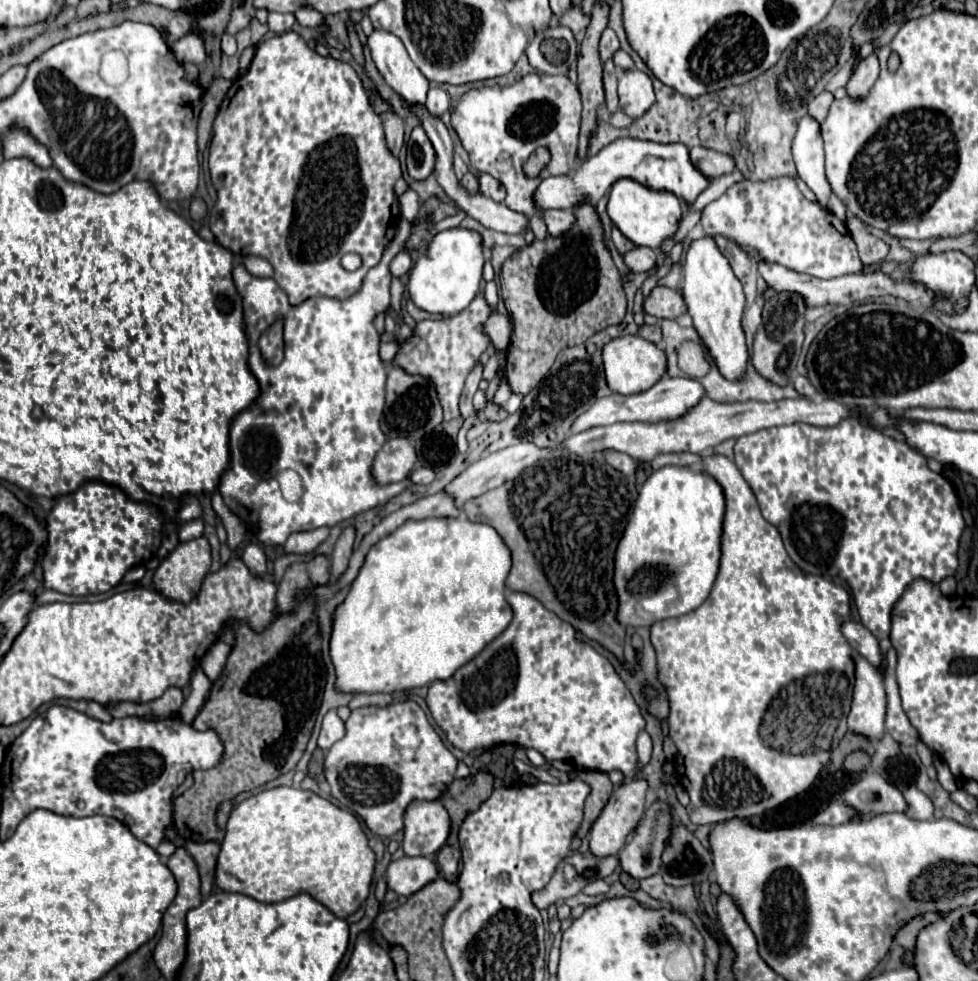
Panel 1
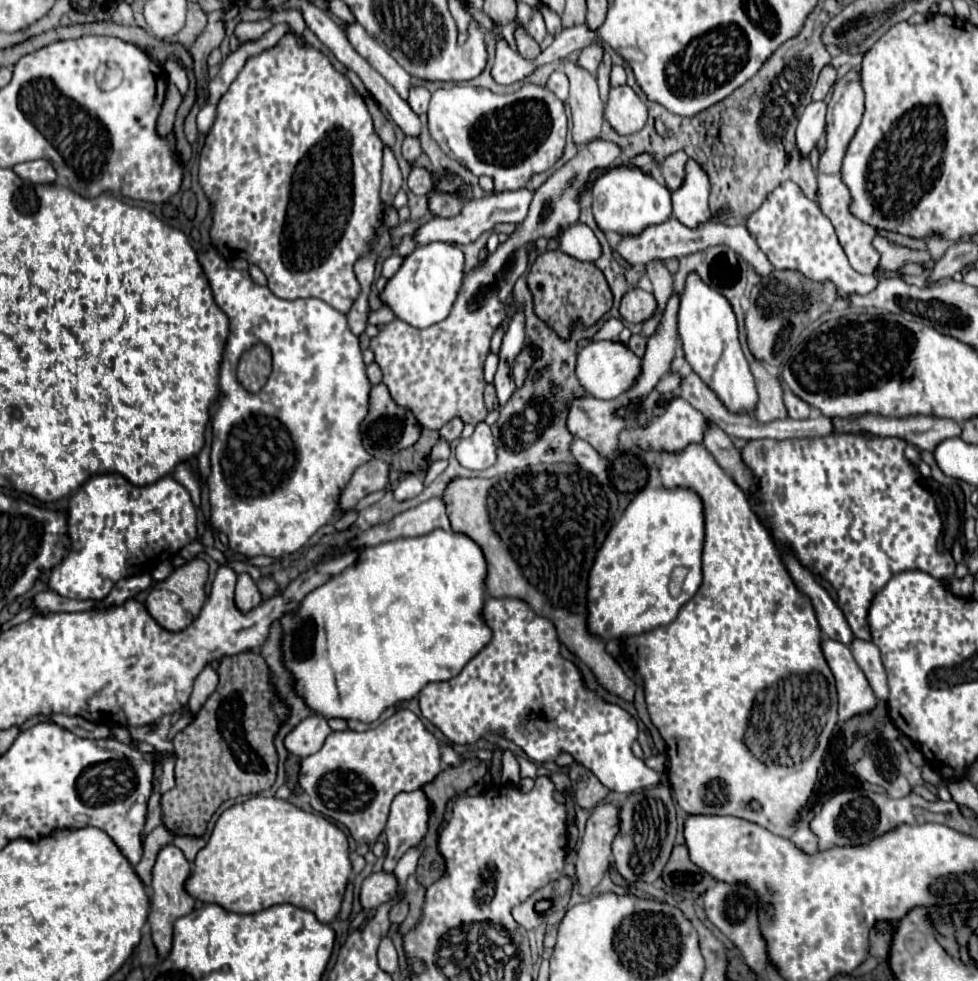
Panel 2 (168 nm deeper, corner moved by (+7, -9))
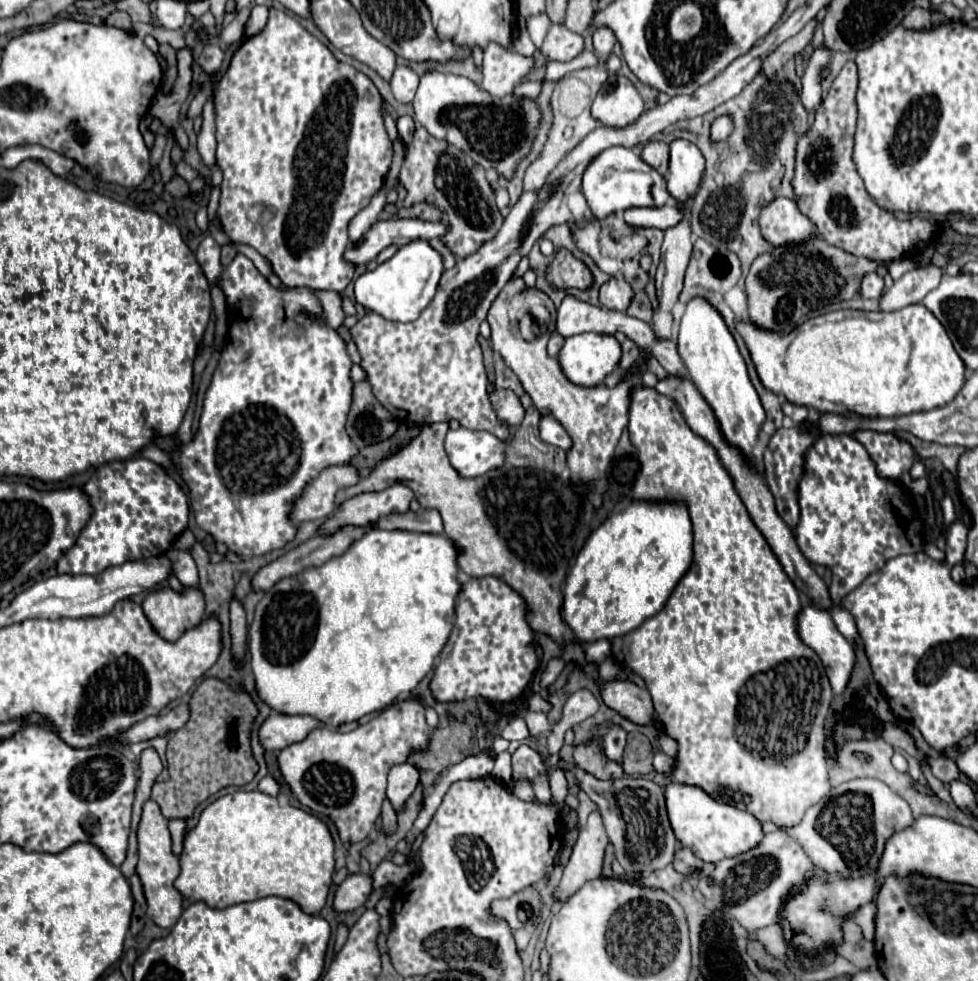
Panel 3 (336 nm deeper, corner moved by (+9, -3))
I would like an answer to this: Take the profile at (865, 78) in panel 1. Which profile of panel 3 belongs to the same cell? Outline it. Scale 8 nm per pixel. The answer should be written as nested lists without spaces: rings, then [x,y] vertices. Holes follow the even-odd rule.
[[[847,62],[847,64],[843,66],[843,70],[839,72],[839,76],[833,80],[833,84],[831,84],[831,88],[829,88],[829,94],[825,96],[825,100],[823,100],[821,106],[817,108],[813,126],[811,126],[811,128],[807,130],[807,134],[797,142],[797,166],[795,166],[795,178],[793,178],[795,198],[797,198],[797,204],[799,204],[801,212],[807,214],[807,216],[817,224],[817,230],[819,230],[819,234],[823,236],[823,240],[827,240],[827,242],[829,242],[831,246],[835,246],[835,248],[843,248],[845,252],[849,252],[849,254],[853,254],[853,256],[865,256],[865,258],[873,258],[873,260],[897,260],[897,258],[909,256],[911,252],[913,252],[913,256],[915,256],[915,250],[927,248],[931,236],[935,234],[937,222],[935,222],[935,220],[921,220],[921,218],[911,218],[911,220],[903,220],[903,222],[901,222],[901,220],[895,220],[891,212],[879,208],[879,206],[869,198],[869,194],[867,194],[867,190],[865,190],[865,186],[863,186],[863,180],[861,180],[861,176],[857,174],[855,164],[853,164],[853,160],[851,160],[851,152],[853,152],[853,134],[855,134],[855,122],[857,122],[857,104],[855,104],[857,82],[859,82],[859,80],[857,80],[857,68],[855,68],[855,64],[853,64],[853,62]]]

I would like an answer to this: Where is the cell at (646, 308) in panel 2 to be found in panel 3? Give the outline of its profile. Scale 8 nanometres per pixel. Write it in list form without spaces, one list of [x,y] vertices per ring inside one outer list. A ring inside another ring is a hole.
[[[611,278],[607,284],[603,284],[599,288],[599,298],[601,298],[601,304],[609,310],[619,310],[619,312],[625,312],[633,300],[635,292],[631,288],[631,284],[627,280],[615,280]]]

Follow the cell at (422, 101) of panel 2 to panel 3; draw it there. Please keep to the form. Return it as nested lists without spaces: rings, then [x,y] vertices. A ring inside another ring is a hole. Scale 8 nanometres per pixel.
[[[397,66],[393,80],[391,80],[391,90],[399,102],[411,102],[415,98],[419,86],[419,76],[409,68],[409,66]]]

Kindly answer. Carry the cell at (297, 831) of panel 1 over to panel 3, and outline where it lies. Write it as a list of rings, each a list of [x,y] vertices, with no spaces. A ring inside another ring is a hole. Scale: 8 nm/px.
[[[239,790],[221,796],[203,810],[197,826],[185,836],[179,860],[181,874],[175,880],[175,888],[189,900],[201,900],[211,908],[227,908],[267,896],[281,896],[297,902],[307,914],[319,914],[333,884],[335,842],[327,824],[315,814],[291,804],[279,806],[277,798],[267,796],[259,790]]]

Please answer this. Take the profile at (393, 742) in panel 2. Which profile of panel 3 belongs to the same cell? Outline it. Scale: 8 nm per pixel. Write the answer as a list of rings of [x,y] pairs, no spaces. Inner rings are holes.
[[[399,700],[385,708],[377,718],[355,728],[353,732],[343,734],[333,728],[315,728],[303,742],[291,744],[279,752],[279,768],[299,802],[311,808],[315,814],[329,816],[335,822],[341,840],[345,844],[355,844],[371,834],[377,818],[381,816],[387,772],[395,764],[405,764],[411,752],[423,752],[423,748],[427,748],[427,740],[431,740],[431,730],[425,722],[425,708],[415,700]]]

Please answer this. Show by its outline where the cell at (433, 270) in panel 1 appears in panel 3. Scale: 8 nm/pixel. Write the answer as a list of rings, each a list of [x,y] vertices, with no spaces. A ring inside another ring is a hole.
[[[415,240],[411,244],[401,246],[393,258],[379,264],[375,270],[359,276],[355,280],[355,300],[357,304],[381,314],[387,320],[417,320],[423,308],[431,304],[443,270],[443,256],[427,240]]]

